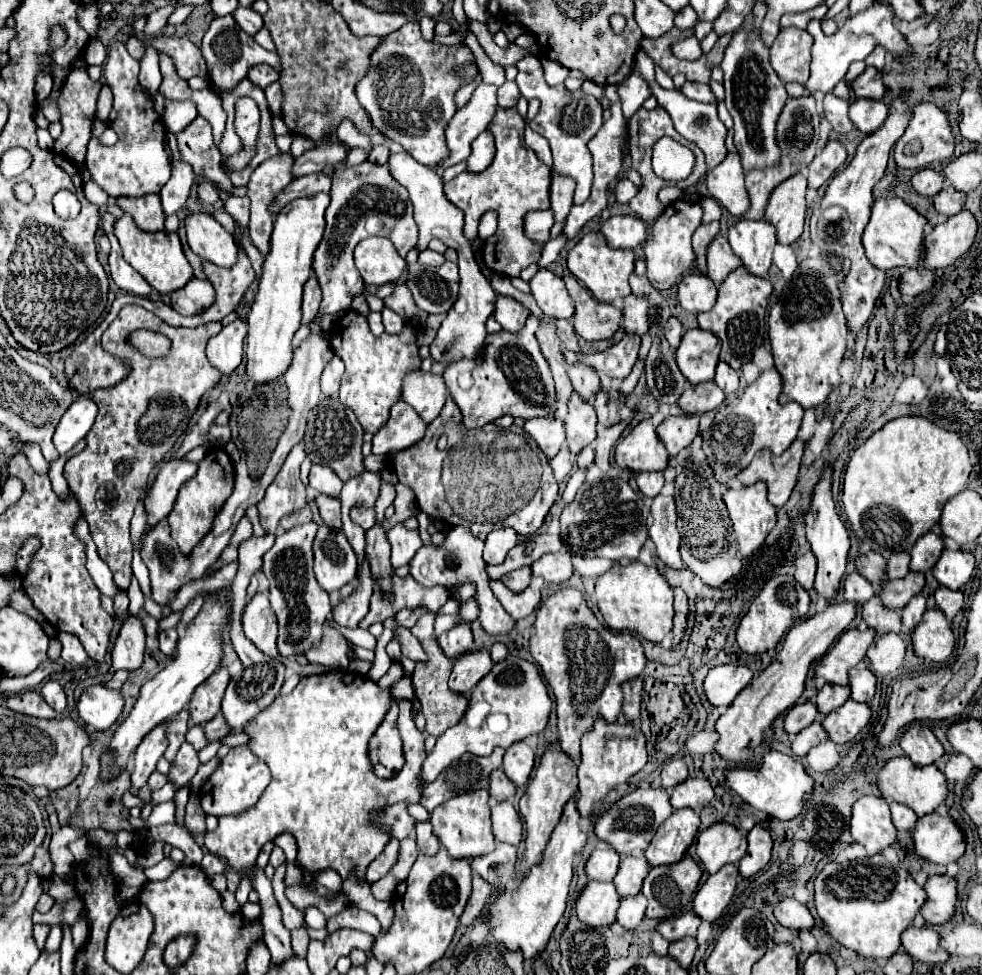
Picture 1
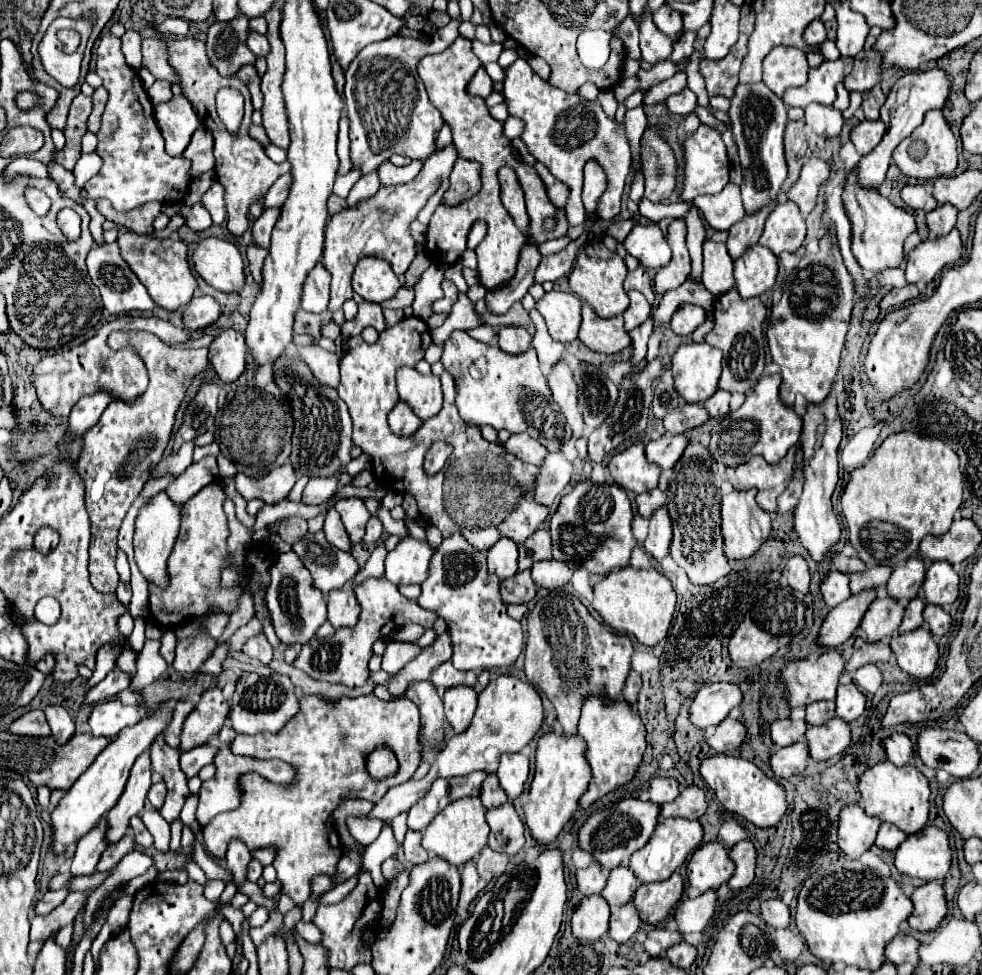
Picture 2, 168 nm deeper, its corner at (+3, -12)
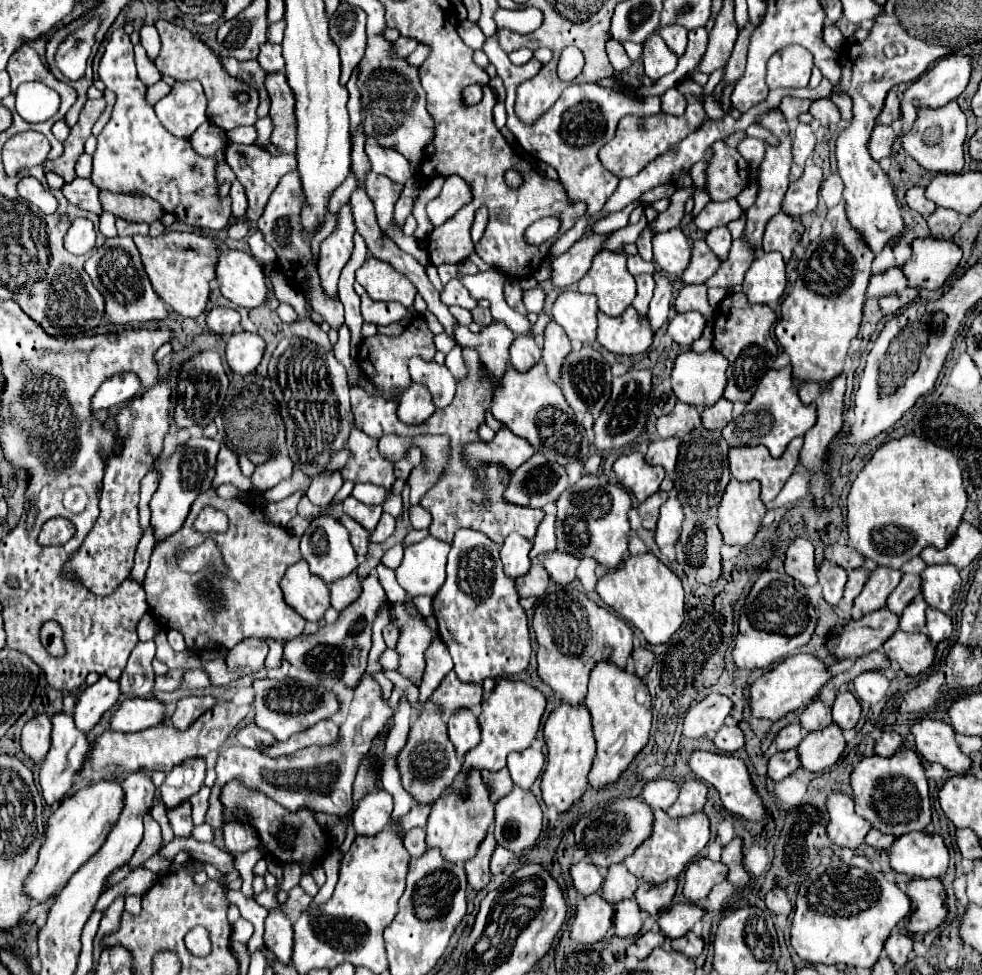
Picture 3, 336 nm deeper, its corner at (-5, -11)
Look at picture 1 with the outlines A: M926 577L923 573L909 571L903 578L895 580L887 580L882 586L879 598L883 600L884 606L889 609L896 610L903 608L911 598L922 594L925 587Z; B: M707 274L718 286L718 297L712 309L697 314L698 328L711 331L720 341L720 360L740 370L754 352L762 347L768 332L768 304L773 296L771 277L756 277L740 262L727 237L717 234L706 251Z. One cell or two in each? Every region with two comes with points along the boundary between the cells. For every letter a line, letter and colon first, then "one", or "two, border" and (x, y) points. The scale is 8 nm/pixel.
A: one
B: two, border (741, 266), (734, 268), (717, 285)

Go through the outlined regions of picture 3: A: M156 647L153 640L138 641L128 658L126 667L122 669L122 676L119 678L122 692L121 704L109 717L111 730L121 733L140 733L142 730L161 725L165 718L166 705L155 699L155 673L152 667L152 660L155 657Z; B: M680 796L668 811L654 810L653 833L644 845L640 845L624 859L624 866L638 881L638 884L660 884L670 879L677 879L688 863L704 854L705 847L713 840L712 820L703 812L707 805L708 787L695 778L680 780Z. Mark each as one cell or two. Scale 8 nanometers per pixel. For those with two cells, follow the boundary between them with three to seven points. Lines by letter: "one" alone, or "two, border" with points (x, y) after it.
A: two, border (124, 698), (127, 696), (137, 696), (154, 699)
B: two, border (667, 811), (674, 818), (702, 811)

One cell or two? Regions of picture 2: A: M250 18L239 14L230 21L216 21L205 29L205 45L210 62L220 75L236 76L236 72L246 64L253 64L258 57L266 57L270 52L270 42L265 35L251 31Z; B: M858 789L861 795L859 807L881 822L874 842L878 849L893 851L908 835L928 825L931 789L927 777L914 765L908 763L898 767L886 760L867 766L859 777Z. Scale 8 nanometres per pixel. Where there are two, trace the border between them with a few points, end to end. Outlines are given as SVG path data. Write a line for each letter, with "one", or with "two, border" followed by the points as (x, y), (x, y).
A: two, border (251, 31), (245, 42), (247, 47), (257, 57)
B: two, border (881, 822), (891, 822), (907, 835)

